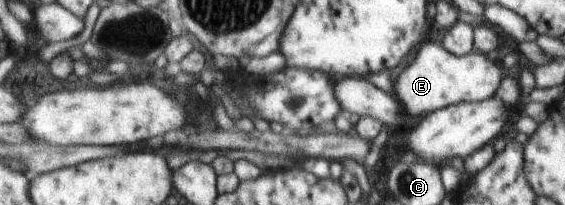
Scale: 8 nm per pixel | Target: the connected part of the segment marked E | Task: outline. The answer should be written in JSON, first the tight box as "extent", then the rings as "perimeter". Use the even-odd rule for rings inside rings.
{"extent":[391,42,513,126],"perimeter":[[[421,42],[411,62],[391,83],[393,96],[403,106],[402,126],[407,126],[409,116],[431,114],[457,103],[481,102],[493,97],[505,76],[513,74],[503,69],[500,62],[489,60],[485,54],[471,51],[463,56],[451,54],[440,43]]]}

